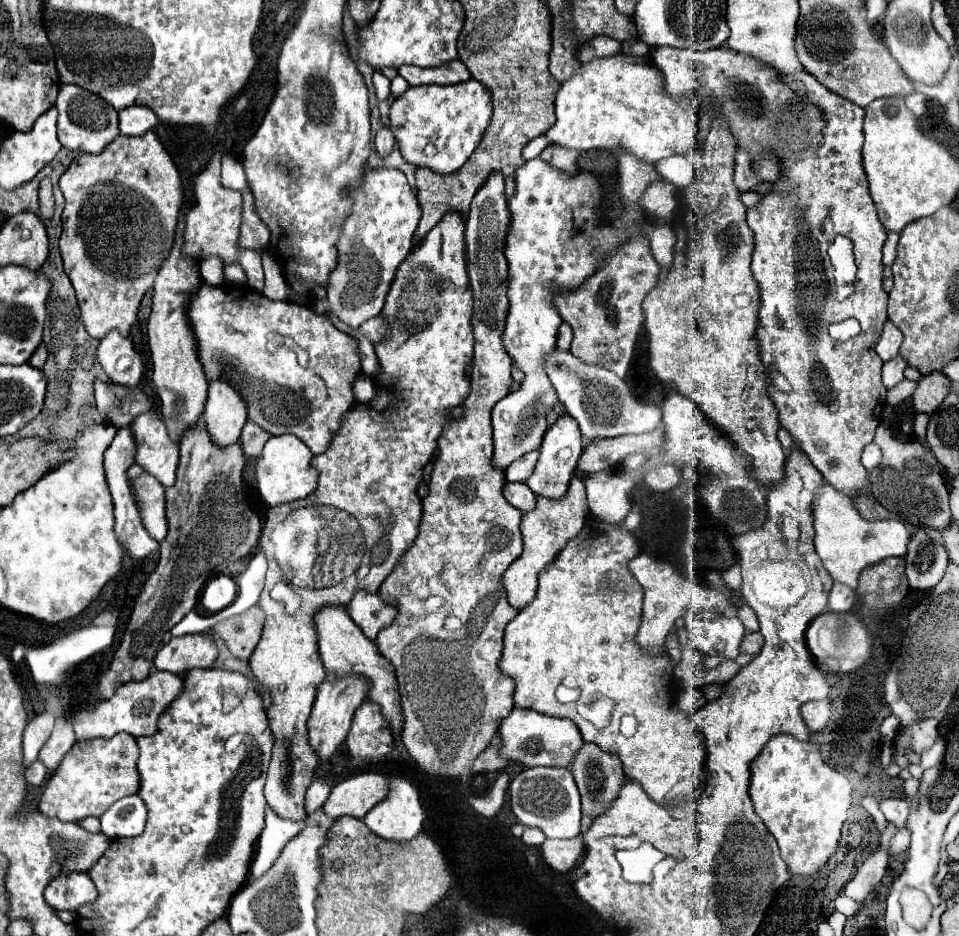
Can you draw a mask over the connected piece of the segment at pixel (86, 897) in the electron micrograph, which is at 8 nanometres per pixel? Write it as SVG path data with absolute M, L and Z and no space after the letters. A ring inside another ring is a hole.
M65 871L51 879L45 889L45 901L53 909L77 911L83 903L93 903L97 899L97 889L87 873Z

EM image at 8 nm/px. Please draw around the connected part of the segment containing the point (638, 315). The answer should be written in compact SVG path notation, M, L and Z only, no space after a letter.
M633 235L627 243L621 243L617 247L617 251L603 263L603 267L599 267L599 271L595 271L583 285L579 285L577 289L571 291L561 291L555 295L553 305L557 305L559 315L571 325L573 329L573 341L571 341L571 353L575 353L575 357L589 361L593 365L605 367L609 371L613 371L619 377L625 377L629 371L629 363L633 359L635 353L635 343L639 337L639 331L643 327L643 299L645 295L657 285L657 275L659 275L659 265L651 255L649 249L649 241L643 235Z

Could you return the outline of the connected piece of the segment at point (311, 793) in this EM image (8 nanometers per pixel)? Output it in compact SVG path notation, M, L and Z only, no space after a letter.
M313 781L311 787L307 789L307 795L305 795L305 811L311 815L313 811L321 809L323 803L327 801L329 797L329 785L323 783L323 781Z

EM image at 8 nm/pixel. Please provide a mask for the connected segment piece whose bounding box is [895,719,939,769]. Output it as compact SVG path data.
M925 719L925 721L919 721L919 723L899 731L899 735L895 739L895 745L899 749L899 753L897 753L897 765L901 765L903 769L909 765L905 755L903 755L905 747L911 747L913 751L921 753L923 749L933 745L933 741L937 739L937 725L939 725L937 719Z

